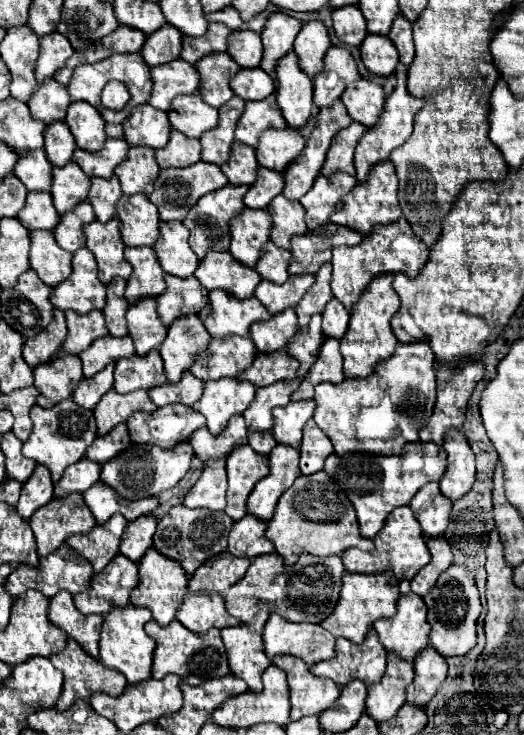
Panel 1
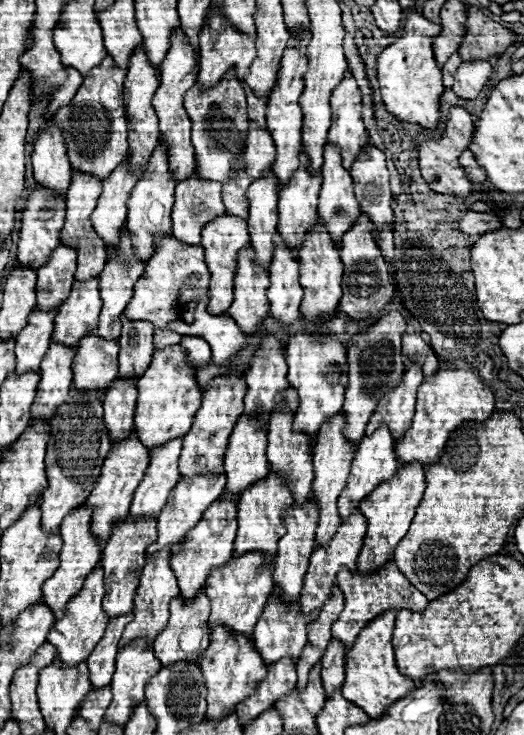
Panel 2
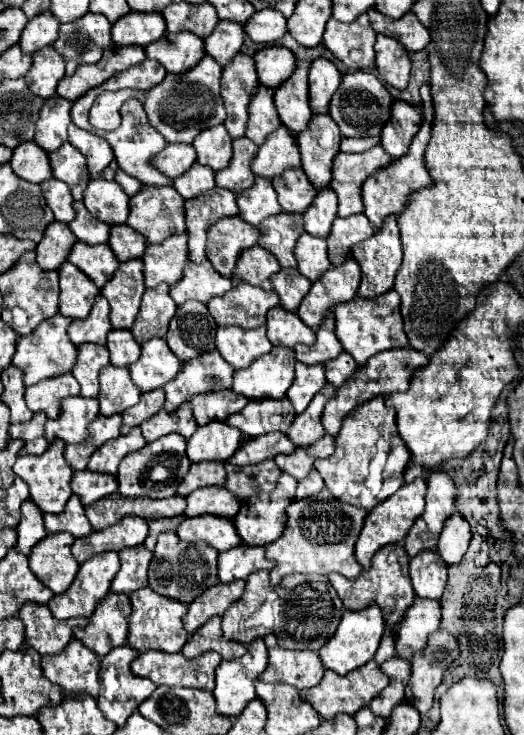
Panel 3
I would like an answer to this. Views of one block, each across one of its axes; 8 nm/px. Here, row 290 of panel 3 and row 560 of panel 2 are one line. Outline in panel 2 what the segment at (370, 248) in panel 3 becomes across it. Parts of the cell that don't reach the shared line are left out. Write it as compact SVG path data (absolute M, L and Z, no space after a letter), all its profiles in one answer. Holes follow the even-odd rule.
M402 464L396 470L396 476L392 476L392 480L386 480L384 484L380 484L380 488L372 490L360 502L360 512L368 520L368 532L366 532L366 538L358 556L358 568L362 574L370 574L378 570L392 558L394 548L408 532L408 526L414 518L414 512L424 494L424 488L426 488L424 468L420 464Z

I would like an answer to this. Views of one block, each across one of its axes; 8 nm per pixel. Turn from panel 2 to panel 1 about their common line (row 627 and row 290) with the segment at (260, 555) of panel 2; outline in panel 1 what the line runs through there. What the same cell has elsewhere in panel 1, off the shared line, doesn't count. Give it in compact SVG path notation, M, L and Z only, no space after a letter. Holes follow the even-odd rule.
M208 252L208 256L200 260L194 276L208 292L220 288L234 294L238 300L252 298L256 286L262 280L254 268L244 268L242 264L236 264L230 252Z

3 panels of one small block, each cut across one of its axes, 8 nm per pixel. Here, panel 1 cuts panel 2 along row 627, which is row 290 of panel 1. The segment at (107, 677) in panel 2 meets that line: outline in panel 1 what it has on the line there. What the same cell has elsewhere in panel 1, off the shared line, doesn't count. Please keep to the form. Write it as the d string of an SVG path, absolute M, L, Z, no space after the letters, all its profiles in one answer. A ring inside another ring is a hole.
M126 280L112 282L108 286L108 296L104 306L104 316L106 316L110 336L116 336L116 338L128 336L128 326L126 326L128 302L124 298L124 290L126 290Z

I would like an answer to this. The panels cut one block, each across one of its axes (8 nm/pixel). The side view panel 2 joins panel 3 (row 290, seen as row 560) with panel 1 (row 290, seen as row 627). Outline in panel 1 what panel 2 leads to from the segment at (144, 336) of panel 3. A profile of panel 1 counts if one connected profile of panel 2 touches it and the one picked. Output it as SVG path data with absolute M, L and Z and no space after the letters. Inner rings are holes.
M126 248L124 258L134 268L126 288L126 300L130 306L138 304L142 298L156 298L166 290L164 270L152 248Z

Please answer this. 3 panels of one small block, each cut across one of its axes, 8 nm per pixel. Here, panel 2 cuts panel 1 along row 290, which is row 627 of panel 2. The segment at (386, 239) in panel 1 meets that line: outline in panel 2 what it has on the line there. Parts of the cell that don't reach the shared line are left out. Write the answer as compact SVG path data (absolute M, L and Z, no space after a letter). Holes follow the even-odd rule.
M390 560L388 564L384 564L384 568L380 568L380 572L372 572L372 576L360 576L360 572L348 572L348 568L342 568L336 576L336 582L340 584L342 592L344 592L344 610L340 612L338 620L332 624L332 634L336 638L340 638L344 644L346 644L346 650L354 644L358 632L370 622L374 620L376 616L380 616L382 612L390 610L390 608L396 608L396 610L402 610L402 608L410 608L410 610L424 610L428 606L428 600L426 596L412 588L410 580L396 568L396 560Z

